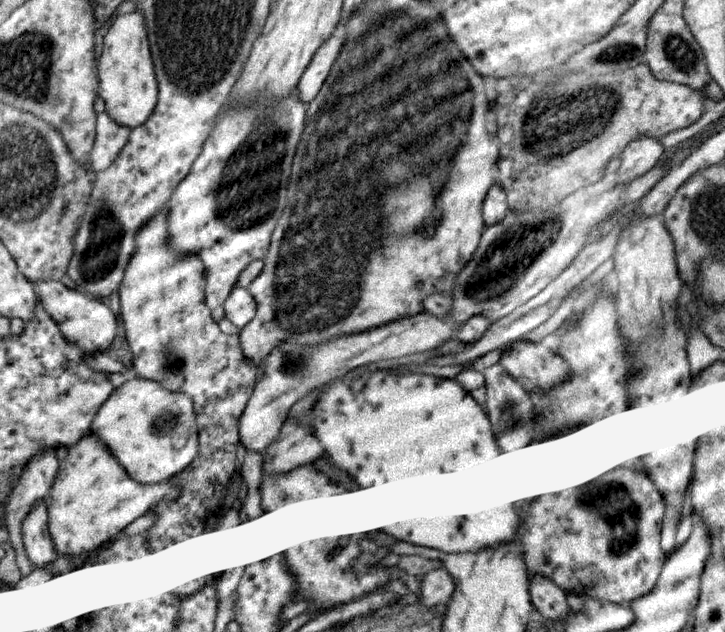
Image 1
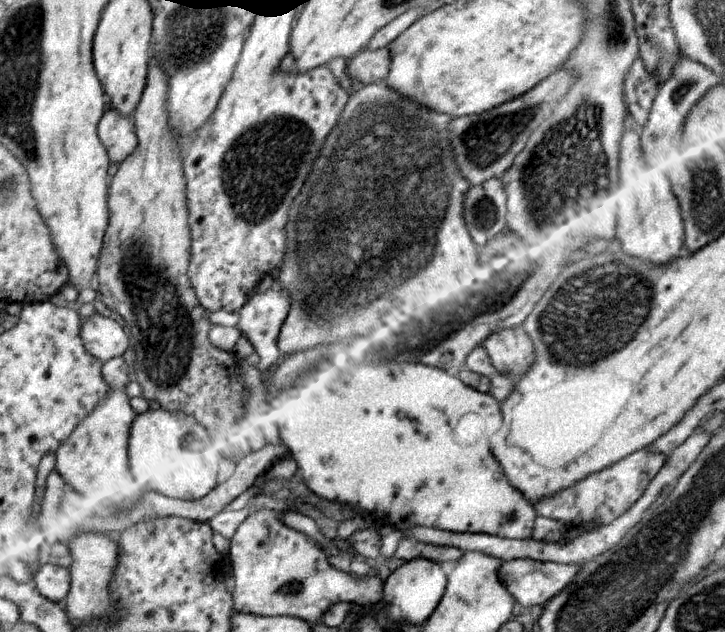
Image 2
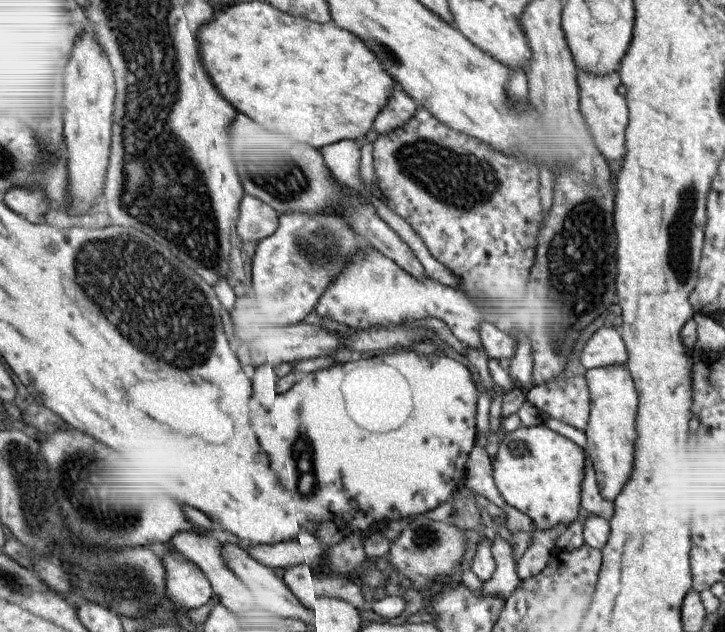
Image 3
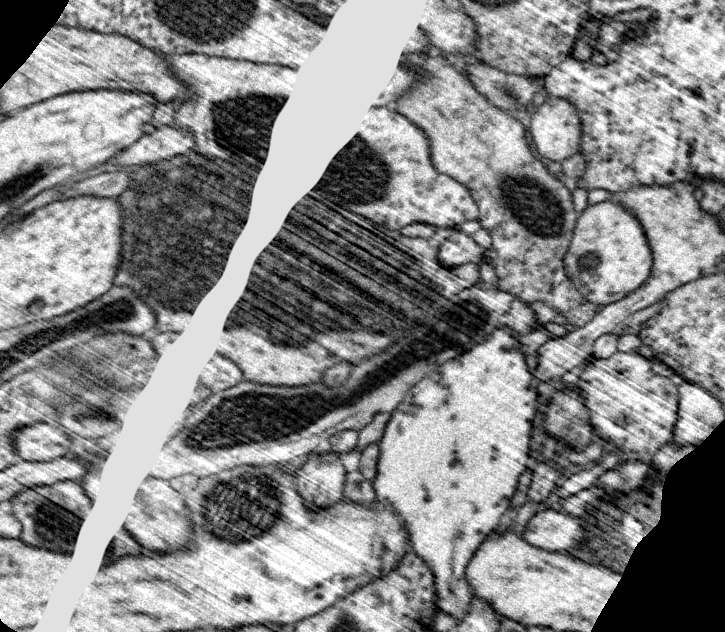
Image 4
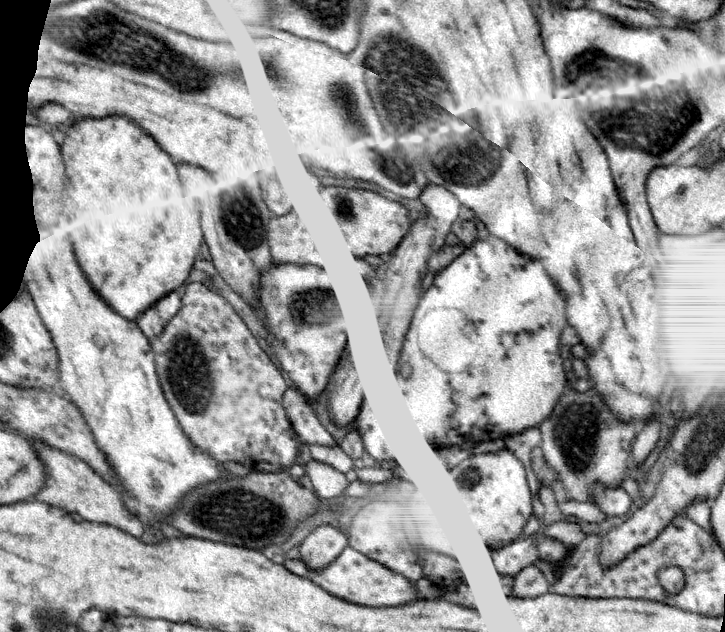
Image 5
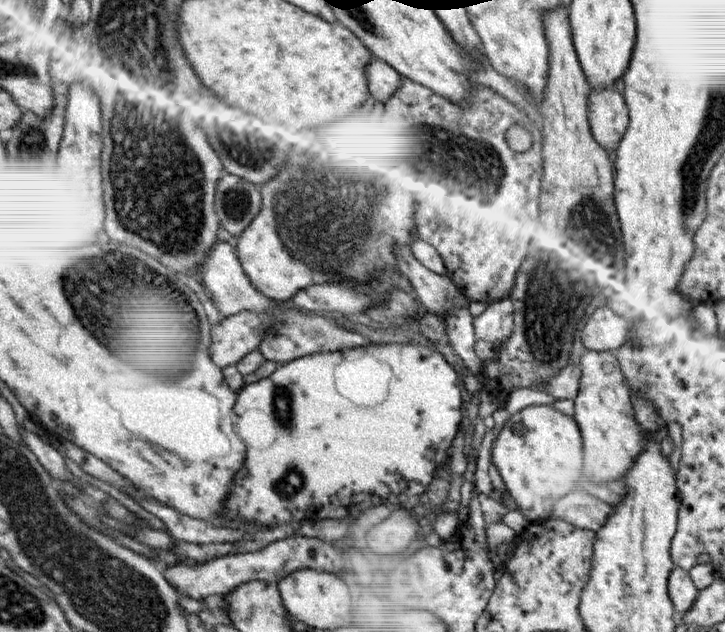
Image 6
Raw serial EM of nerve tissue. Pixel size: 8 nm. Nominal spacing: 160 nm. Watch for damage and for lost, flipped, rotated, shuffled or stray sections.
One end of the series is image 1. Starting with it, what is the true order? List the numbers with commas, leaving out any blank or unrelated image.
1, 4, 2, 6, 3, 5

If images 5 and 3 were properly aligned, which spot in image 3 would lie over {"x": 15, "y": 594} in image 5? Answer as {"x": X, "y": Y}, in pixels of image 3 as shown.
{"x": 719, "y": 50}

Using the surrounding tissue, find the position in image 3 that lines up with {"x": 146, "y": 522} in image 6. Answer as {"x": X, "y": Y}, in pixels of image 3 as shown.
{"x": 150, "y": 508}

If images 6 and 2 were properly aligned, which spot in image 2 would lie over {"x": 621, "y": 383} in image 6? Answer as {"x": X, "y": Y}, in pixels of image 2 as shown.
{"x": 89, "y": 390}

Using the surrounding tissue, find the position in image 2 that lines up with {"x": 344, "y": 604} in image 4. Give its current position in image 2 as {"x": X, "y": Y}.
{"x": 609, "y": 465}

